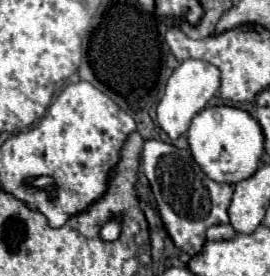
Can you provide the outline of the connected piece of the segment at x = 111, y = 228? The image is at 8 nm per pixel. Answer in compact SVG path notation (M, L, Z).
M123 215L111 217L111 219L101 227L99 237L101 237L103 241L115 241L115 239L119 239L119 235L121 235L121 223L123 223Z

